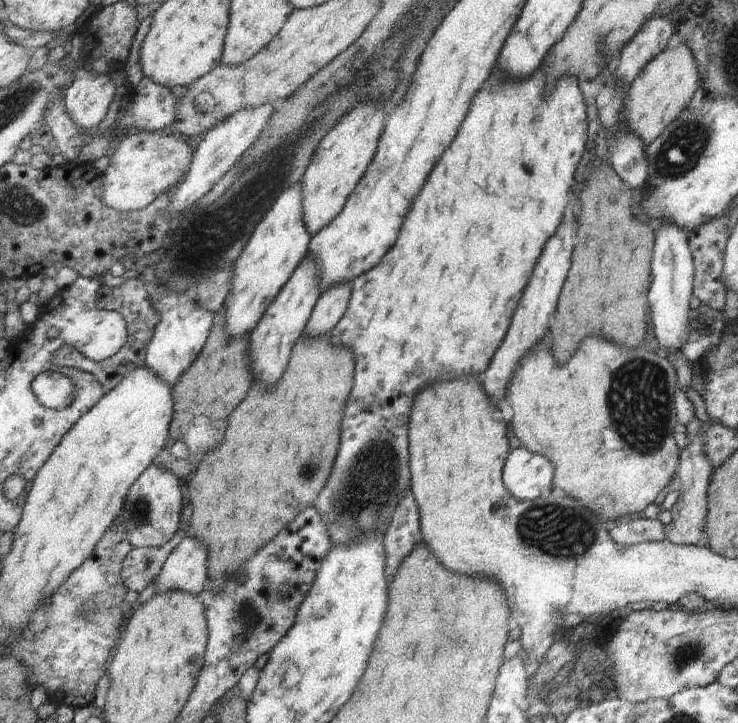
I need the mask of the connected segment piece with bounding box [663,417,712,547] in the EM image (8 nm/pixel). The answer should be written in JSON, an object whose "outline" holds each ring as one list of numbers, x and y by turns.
{"outline":[[694,417,687,421,687,446,680,450,679,464,677,466,676,482,679,495,670,510,671,521,663,525,665,539,674,545,695,545,705,547,704,522,706,515,706,488,712,468,703,456,703,438,699,434,699,419]]}

